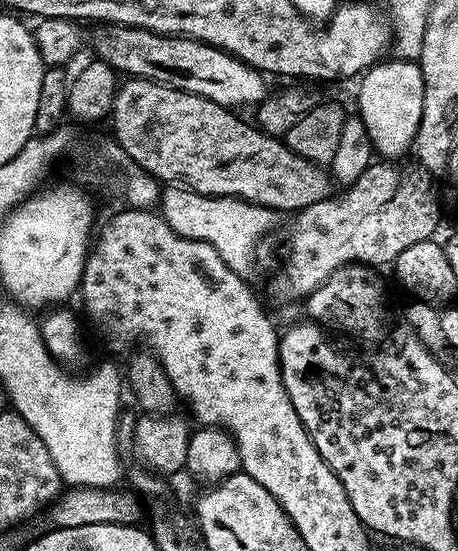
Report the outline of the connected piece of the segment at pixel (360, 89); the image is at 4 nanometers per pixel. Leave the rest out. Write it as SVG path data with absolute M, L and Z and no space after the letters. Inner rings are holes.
M390 57L376 62L360 75L357 86L357 110L361 122L367 128L367 136L374 151L382 159L397 160L413 149L413 141L419 132L419 120L423 120L423 72L416 61Z

